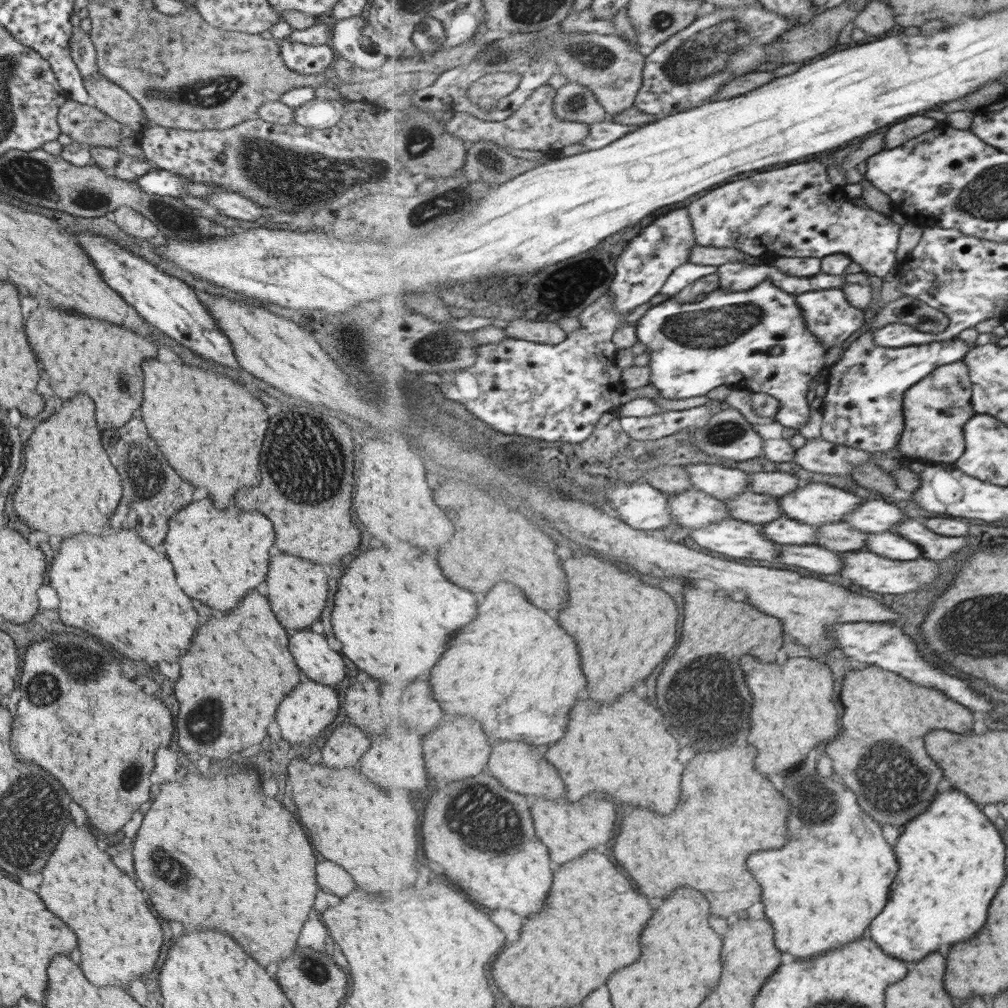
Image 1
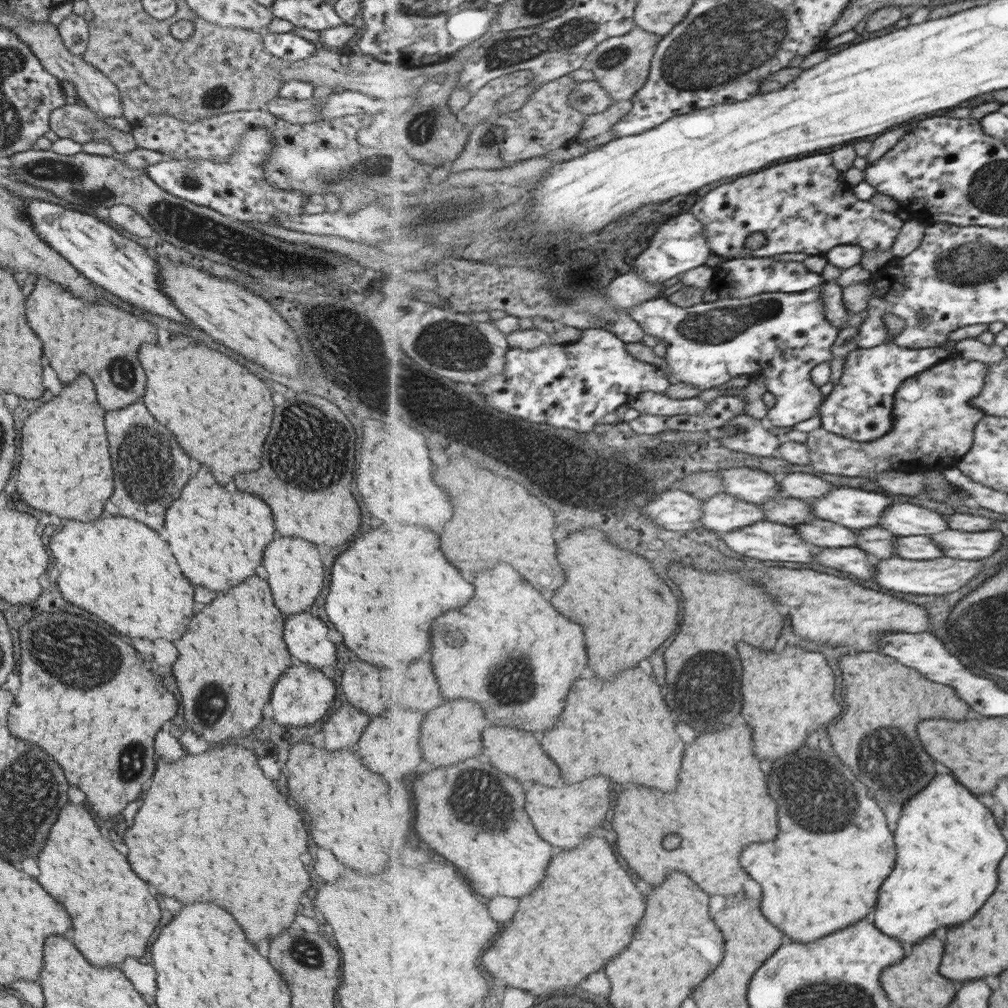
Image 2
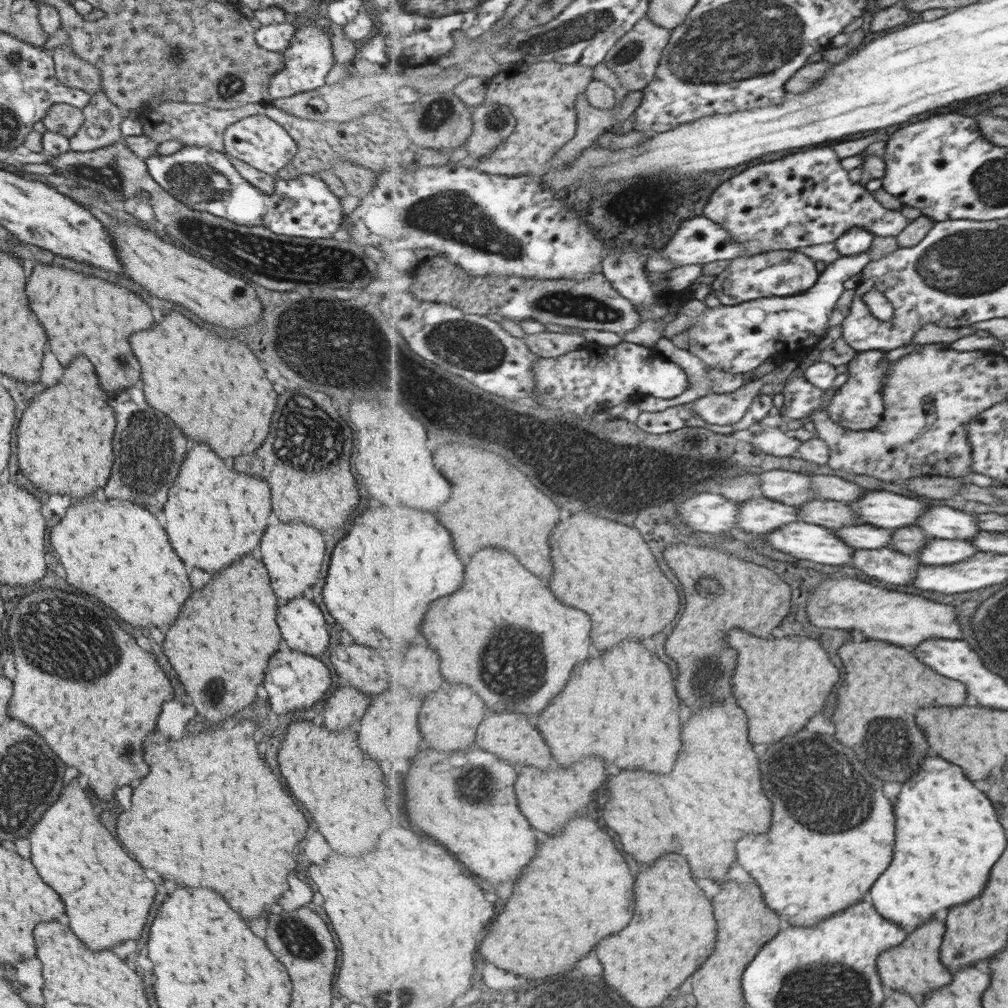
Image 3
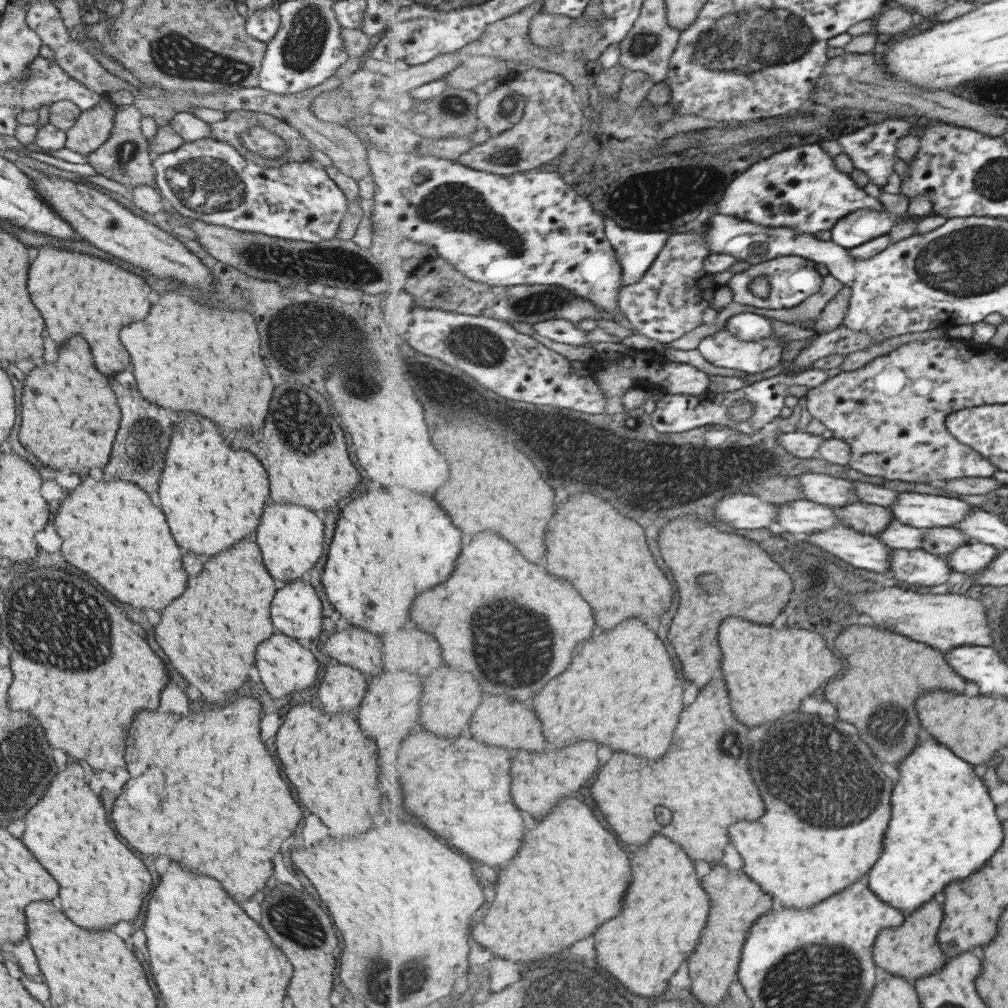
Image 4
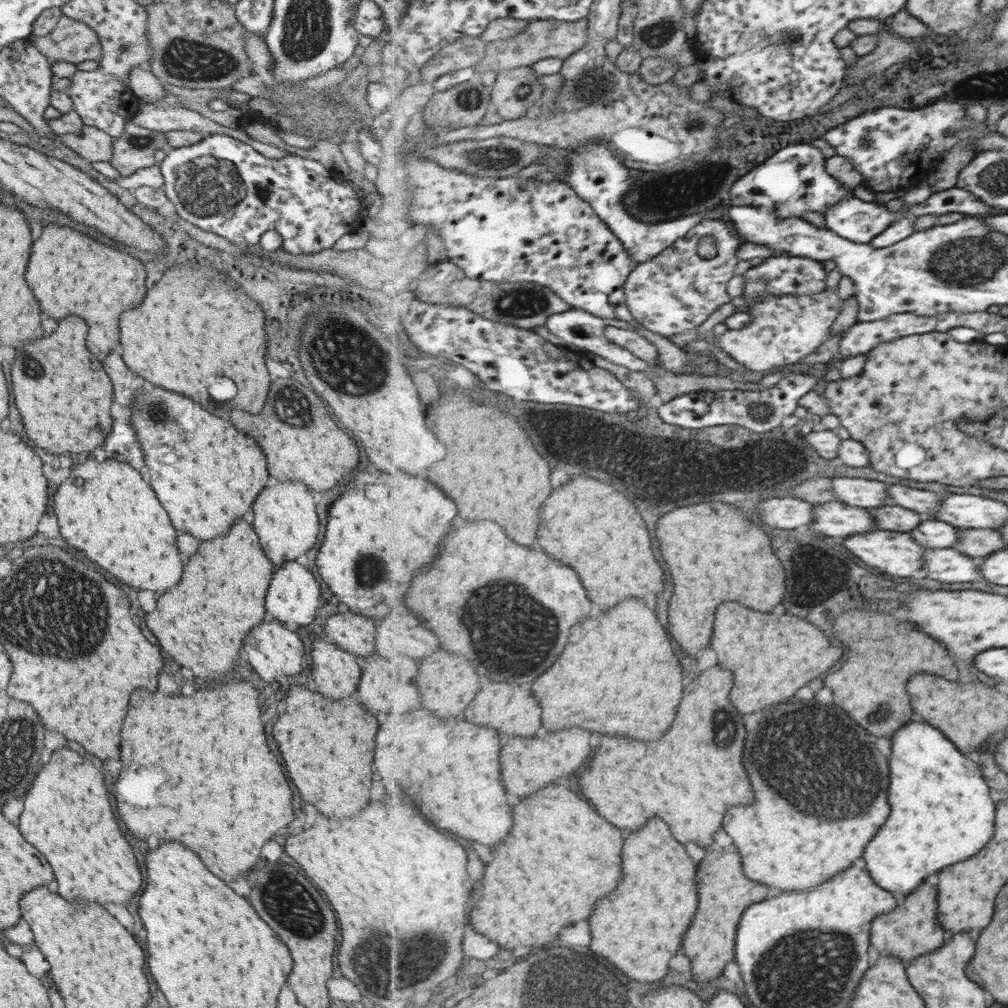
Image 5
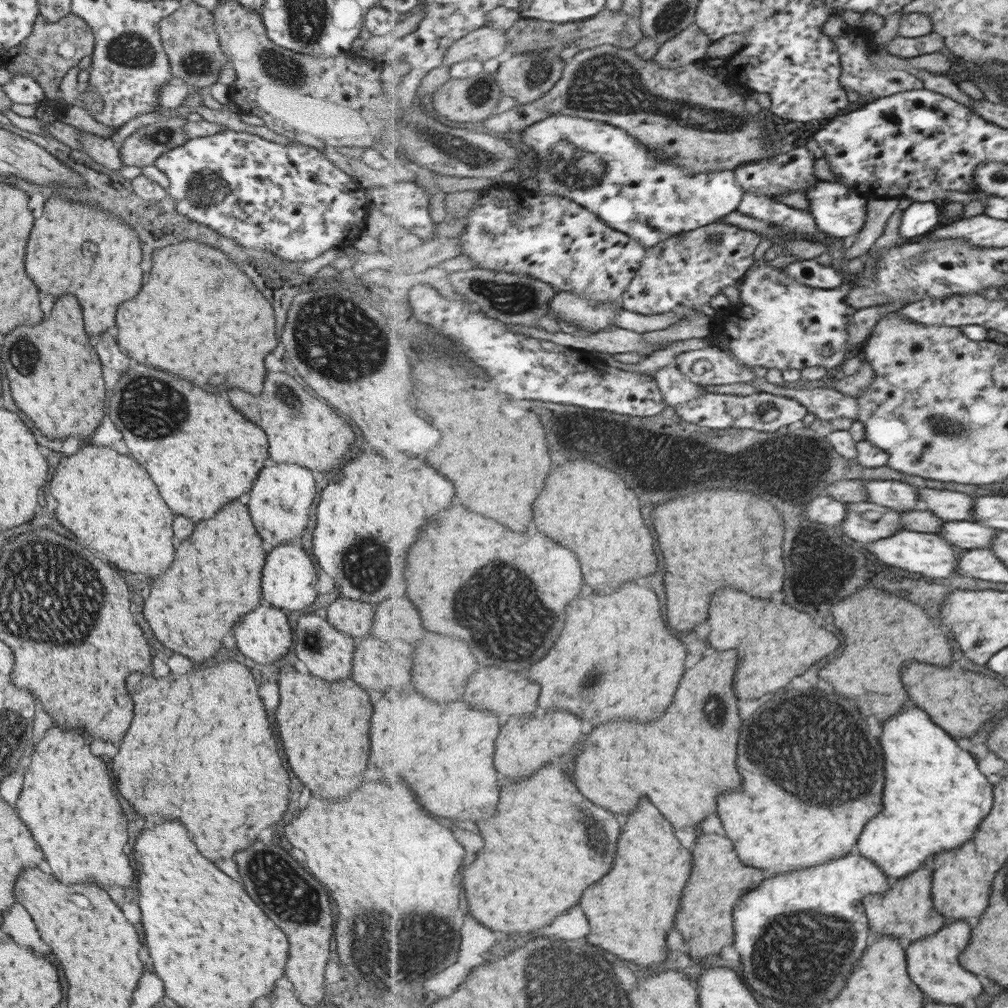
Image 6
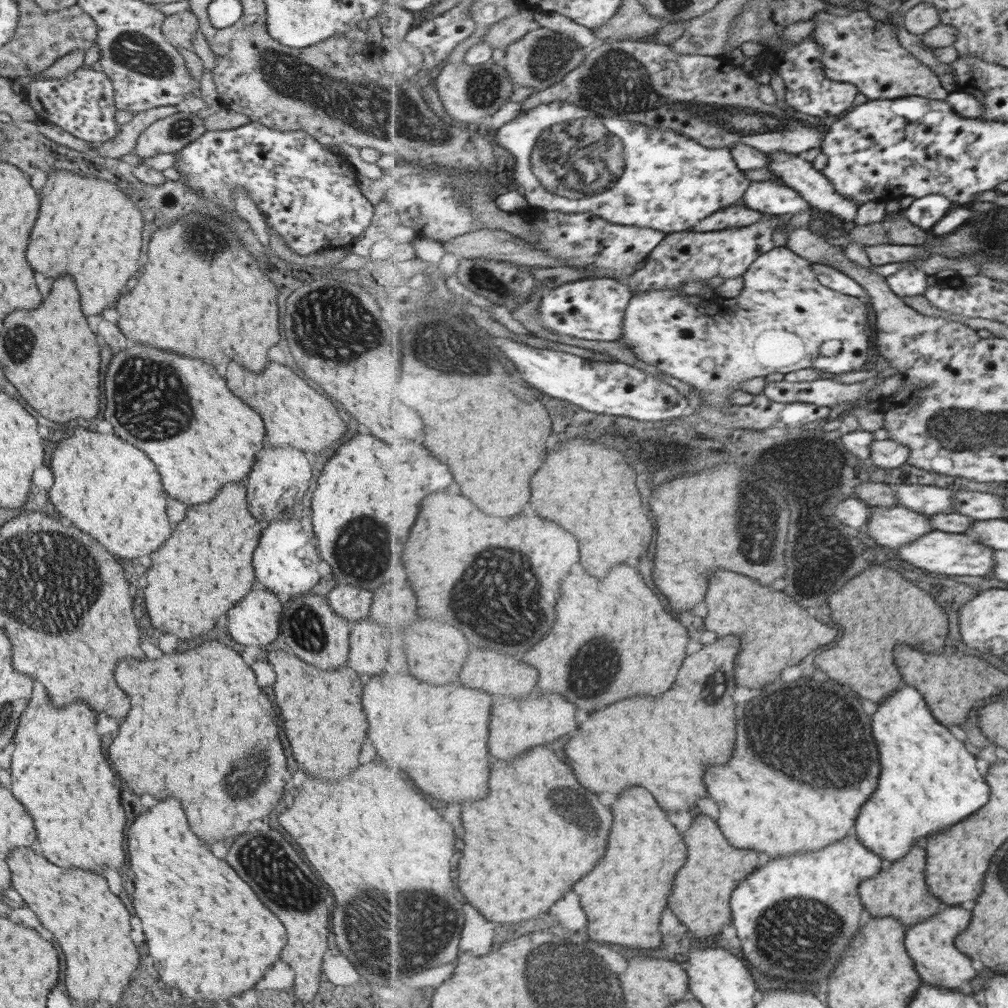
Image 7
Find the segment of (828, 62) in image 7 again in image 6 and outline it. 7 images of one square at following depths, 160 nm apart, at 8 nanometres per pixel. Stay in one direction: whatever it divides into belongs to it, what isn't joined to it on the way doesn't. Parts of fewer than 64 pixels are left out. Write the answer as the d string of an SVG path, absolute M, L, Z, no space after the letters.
M851 28L843 36L833 37L838 51L841 53L842 66L844 68L840 81L841 86L847 90L855 91L861 95L874 96L875 98L885 98L898 93L913 90L925 89L924 81L911 72L910 68L904 70L891 69L888 71L878 70L873 67L869 58L869 53L873 53L876 49L870 46L870 38L872 32L861 28Z

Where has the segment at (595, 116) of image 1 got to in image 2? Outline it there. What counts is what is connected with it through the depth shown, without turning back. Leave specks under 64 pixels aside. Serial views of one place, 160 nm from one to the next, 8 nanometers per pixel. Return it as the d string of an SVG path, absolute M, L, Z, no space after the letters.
M582 81L575 88L575 92L569 96L569 103L575 111L581 112L583 115L601 114L607 111L613 104L615 99L611 97L608 90L601 87L597 81Z

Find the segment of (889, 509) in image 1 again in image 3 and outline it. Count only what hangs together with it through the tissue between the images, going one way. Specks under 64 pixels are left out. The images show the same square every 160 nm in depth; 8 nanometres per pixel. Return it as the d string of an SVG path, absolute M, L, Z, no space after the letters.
M931 505L917 521L917 525L931 538L970 540L983 531L975 514L968 514L949 506Z

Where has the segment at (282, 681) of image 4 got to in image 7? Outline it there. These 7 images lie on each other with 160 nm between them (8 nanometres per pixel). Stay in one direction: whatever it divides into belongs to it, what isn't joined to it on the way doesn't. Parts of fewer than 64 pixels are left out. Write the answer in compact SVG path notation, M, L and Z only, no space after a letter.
M257 588L257 590L251 590L243 600L241 604L233 606L229 612L227 612L227 626L229 626L229 636L243 644L243 646L257 646L259 648L265 648L268 644L271 644L277 634L280 632L280 614L281 603L278 601L278 597L269 593L264 588Z

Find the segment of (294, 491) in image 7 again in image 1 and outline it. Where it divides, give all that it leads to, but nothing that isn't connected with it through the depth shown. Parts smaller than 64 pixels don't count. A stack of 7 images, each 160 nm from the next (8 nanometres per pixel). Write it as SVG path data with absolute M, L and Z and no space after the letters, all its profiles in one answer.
M275 554L269 560L269 570L275 572L267 572L265 596L279 624L283 628L293 628L293 630L310 628L311 624L318 620L327 596L327 584L325 584L327 578L321 566L313 566L313 562L305 562L301 558L293 558L287 554Z

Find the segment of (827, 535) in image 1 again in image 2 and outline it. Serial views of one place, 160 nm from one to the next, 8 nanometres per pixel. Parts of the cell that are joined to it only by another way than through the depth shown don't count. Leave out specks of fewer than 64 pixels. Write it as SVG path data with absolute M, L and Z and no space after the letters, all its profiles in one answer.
M879 525L856 529L856 547L879 560L896 556L896 540L900 536Z

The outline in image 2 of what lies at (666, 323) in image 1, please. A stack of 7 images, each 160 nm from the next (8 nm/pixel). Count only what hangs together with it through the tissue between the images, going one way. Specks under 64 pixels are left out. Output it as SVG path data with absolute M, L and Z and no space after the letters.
M825 278L824 284L818 286L818 288L807 290L804 293L761 293L749 298L720 297L713 302L700 302L686 308L680 308L672 304L669 299L658 296L655 299L646 300L634 306L630 315L641 324L646 334L654 336L661 341L661 344L666 346L666 354L664 356L664 360L666 360L666 364L668 364L666 374L673 381L681 380L683 383L692 384L695 389L707 391L711 388L722 387L723 384L733 381L735 378L743 378L743 376L749 376L749 378L753 378L754 380L764 378L764 382L767 382L769 386L769 391L776 395L777 398L776 405L770 409L767 417L775 427L794 427L795 425L799 425L800 422L809 420L809 418L815 416L817 409L821 408L821 404L823 404L822 398L824 395L821 394L821 390L819 390L820 386L817 386L817 383L813 382L813 370L817 369L822 362L833 362L833 346L837 346L837 336L839 336L839 328L833 326L825 316L826 306L824 305L822 292L824 291L825 285L829 283L833 283L833 280L826 280Z

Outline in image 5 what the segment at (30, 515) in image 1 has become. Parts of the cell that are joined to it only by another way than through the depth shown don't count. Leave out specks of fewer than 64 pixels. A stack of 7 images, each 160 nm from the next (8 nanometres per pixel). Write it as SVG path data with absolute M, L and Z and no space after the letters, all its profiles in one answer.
M65 318L47 338L21 344L11 366L13 402L21 414L27 438L49 454L91 452L111 430L111 384L85 348L87 326L79 318Z

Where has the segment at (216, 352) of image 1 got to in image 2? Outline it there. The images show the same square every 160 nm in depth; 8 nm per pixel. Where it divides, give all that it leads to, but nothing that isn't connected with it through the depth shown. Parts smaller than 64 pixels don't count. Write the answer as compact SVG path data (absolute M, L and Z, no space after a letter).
M20 198L24 205L27 220L36 233L53 250L56 250L71 266L74 266L94 285L107 290L109 294L121 298L139 308L157 316L162 316L179 324L190 324L181 311L173 306L170 298L160 289L158 264L141 245L119 235L109 222L75 210L63 209L54 203Z

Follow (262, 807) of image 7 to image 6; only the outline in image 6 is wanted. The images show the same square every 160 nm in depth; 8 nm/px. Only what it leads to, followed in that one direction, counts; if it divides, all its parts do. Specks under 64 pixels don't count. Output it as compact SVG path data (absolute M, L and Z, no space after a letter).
M219 662L215 666L195 668L185 676L169 674L167 678L131 674L127 678L127 690L133 700L143 704L133 704L133 720L121 740L119 752L113 756L111 774L117 780L119 794L139 816L157 814L159 820L177 818L187 828L197 850L201 850L201 856L209 862L231 858L231 854L247 848L261 828L281 820L287 806L289 778L281 766L263 704L257 700L255 682L245 666Z

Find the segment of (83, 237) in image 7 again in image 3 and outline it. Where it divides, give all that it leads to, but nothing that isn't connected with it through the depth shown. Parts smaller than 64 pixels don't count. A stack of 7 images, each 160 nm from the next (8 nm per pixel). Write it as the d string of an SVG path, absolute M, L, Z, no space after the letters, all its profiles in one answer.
M35 266L25 284L25 292L29 308L43 326L49 348L61 366L69 364L69 356L87 356L103 392L123 392L139 380L141 370L129 350L127 338L153 324L149 306L141 297L119 285L113 286L97 277L89 278L57 266Z

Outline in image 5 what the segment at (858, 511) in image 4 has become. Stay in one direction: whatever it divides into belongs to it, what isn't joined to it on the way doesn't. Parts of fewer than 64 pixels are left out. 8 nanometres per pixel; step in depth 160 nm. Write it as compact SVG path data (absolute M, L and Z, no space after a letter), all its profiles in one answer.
M885 505L868 509L872 514L879 530L895 532L911 532L919 526L925 518L917 511L909 510L899 505Z

